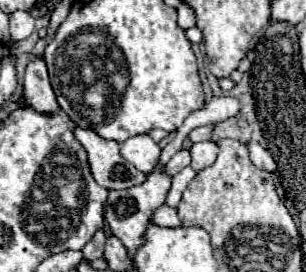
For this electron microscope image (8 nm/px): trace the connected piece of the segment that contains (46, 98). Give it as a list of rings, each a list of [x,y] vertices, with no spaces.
[[[37,57],[33,63],[27,65],[23,87],[25,87],[23,89],[25,103],[31,109],[37,109],[37,113],[57,113],[57,109],[61,109],[49,83],[45,61],[41,57]]]

